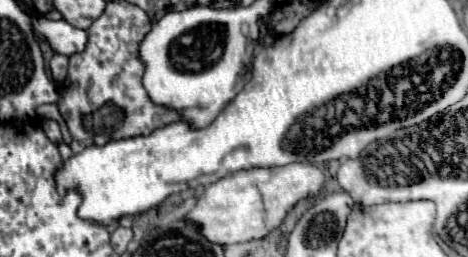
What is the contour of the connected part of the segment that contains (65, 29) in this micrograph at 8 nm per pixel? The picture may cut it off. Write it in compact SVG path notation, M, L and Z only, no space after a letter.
M37 17L33 21L33 27L35 27L37 33L47 37L47 41L51 43L55 53L73 55L73 53L83 51L85 45L87 45L87 31L79 29L79 27L73 27L65 19L49 21L45 17Z

